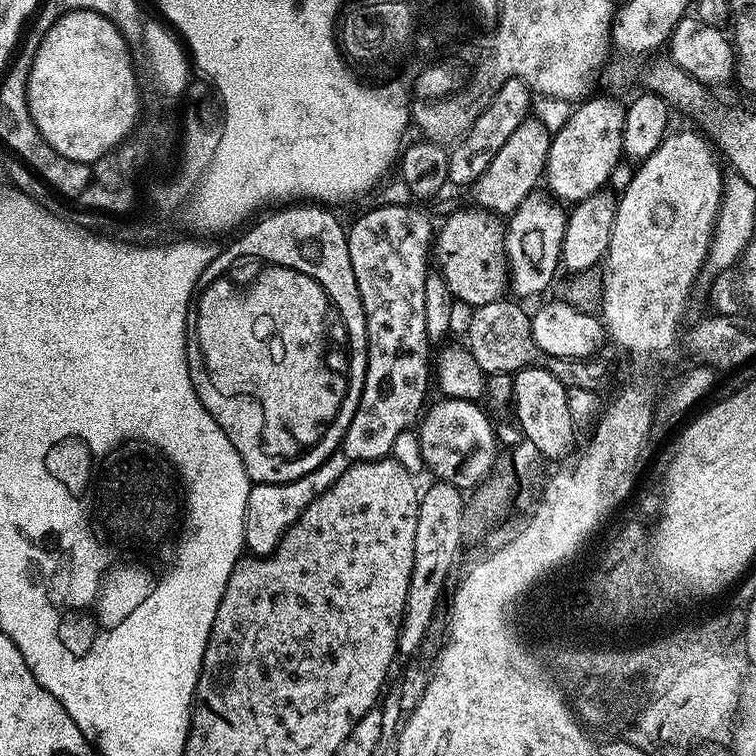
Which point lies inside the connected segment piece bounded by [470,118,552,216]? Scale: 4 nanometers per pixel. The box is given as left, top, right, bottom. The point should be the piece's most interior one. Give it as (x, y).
(515, 170)

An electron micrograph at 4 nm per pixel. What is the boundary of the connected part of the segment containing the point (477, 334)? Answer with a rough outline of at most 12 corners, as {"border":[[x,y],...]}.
{"border":[[512,298],[473,307],[468,352],[486,374],[538,356],[532,318]]}

